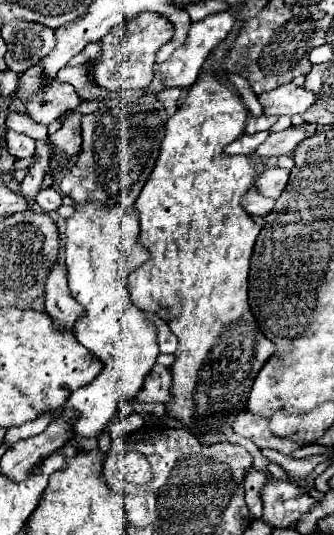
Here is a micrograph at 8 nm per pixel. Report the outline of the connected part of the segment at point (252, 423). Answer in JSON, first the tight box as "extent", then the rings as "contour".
{"extent":[232,410,300,454],"contour":[[[240,410],[238,416],[232,422],[232,428],[236,434],[250,438],[258,448],[274,448],[282,454],[292,454],[300,448],[300,444],[292,444],[292,440],[280,440],[278,436],[272,436],[268,428],[268,418],[256,416],[254,412]]]}

